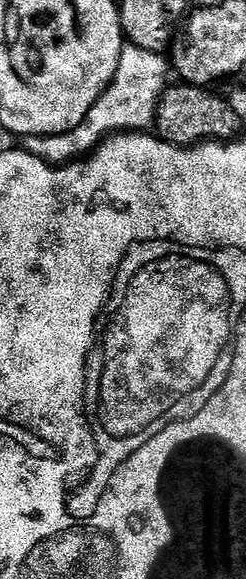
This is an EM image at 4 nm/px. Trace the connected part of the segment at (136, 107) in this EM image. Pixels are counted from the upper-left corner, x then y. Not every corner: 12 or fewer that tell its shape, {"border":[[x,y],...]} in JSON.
{"border":[[123,43],[120,66],[76,130],[25,137],[61,166],[107,136],[149,129],[168,87],[163,53]]}

